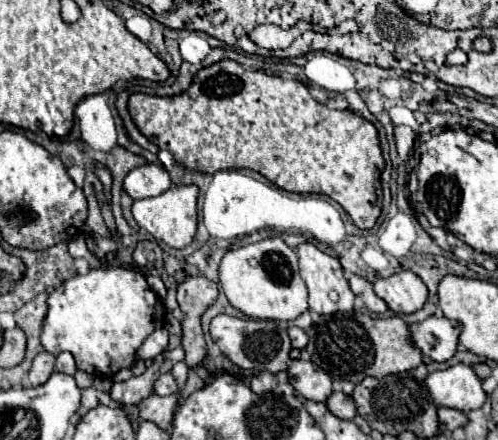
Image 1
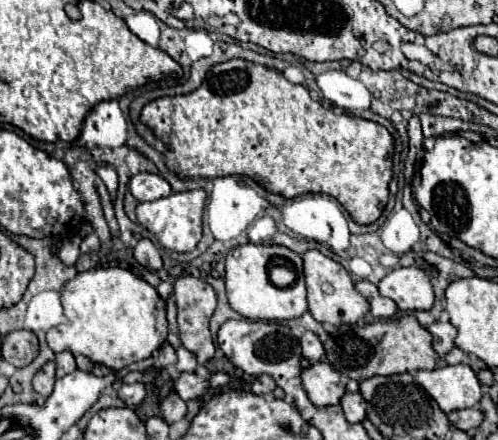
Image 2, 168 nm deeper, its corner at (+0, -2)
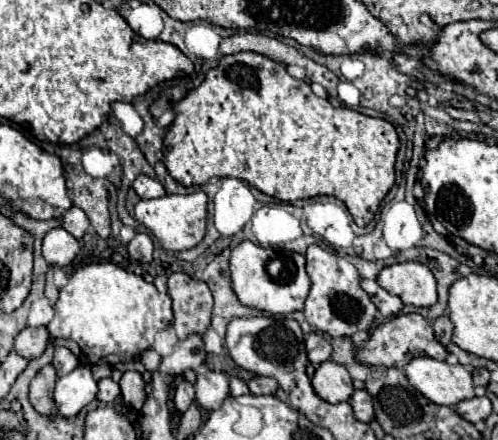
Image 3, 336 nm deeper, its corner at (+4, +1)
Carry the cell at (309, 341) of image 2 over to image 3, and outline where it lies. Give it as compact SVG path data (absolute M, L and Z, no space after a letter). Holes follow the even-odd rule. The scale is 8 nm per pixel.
M311 333L309 337L307 337L307 341L305 341L305 345L307 345L307 353L309 353L309 361L317 367L317 365L321 365L321 363L325 363L329 357L331 357L331 345L321 337L321 335L317 335L317 333Z

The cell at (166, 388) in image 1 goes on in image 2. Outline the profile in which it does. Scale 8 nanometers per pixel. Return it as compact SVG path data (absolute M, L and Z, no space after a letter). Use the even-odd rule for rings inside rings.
M181 372L177 378L173 378L173 392L177 392L185 402L195 396L201 396L205 390L209 390L209 384L197 374Z

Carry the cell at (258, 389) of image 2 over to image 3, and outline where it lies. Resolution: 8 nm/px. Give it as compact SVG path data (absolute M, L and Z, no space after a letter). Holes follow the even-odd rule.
M253 377L249 381L249 389L253 395L275 395L277 387L277 381L271 377Z

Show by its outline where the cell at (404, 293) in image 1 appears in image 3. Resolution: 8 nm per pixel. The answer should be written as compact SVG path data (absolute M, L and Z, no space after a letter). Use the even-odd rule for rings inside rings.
M407 261L385 267L377 283L389 293L401 297L405 305L431 307L437 303L437 281L431 269L423 263Z

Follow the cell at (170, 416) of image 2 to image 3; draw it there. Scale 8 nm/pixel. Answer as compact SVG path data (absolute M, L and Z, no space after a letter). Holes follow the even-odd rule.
M181 381L175 389L175 397L173 397L177 409L183 413L189 409L189 405L195 401L195 385L191 385L189 381Z

